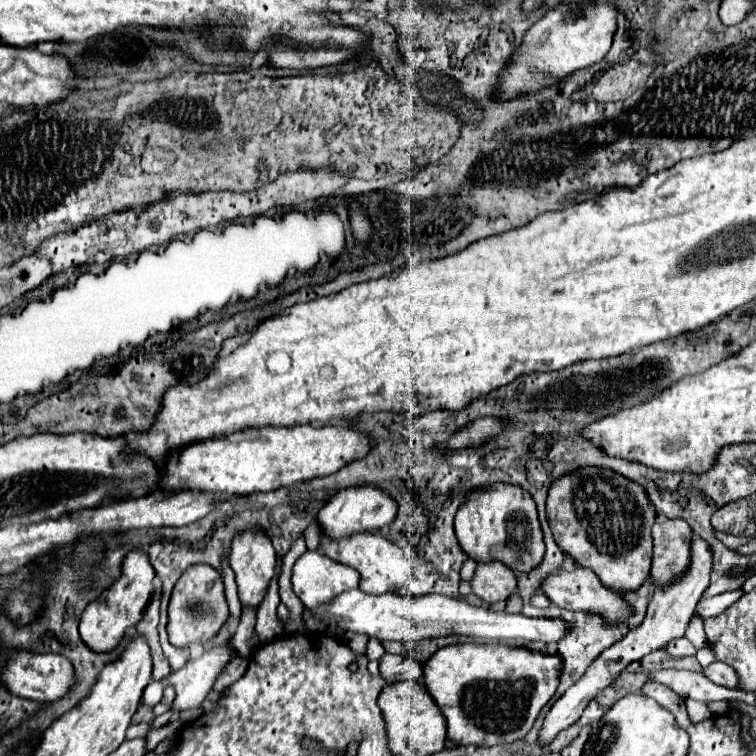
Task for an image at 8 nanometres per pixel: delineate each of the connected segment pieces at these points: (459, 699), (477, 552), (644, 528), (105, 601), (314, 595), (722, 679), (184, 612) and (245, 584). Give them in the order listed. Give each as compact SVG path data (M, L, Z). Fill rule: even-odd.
M456 643L438 649L424 663L424 685L448 721L448 739L456 745L492 747L522 739L534 725L542 707L552 699L560 683L560 655L544 655L530 649L514 649L494 643Z
M488 485L488 489L474 489L460 505L454 531L460 547L474 561L502 561L514 573L534 569L544 557L542 529L538 521L536 503L518 485Z
M588 467L588 469L578 469L576 473L566 473L566 477L558 477L556 481L552 481L552 485L548 489L546 513L548 513L548 523L550 523L550 529L554 533L554 539L562 547L562 551L572 555L578 565L592 569L598 575L598 579L602 581L602 585L606 585L614 591L636 591L648 579L648 571L650 571L650 563L652 563L652 535L650 535L650 529L654 525L656 511L654 511L654 505L648 501L648 495L644 493L644 489L640 485L636 485L634 481L628 481L624 475L620 475L612 469L592 469L592 467Z
M132 549L122 561L120 579L116 579L108 589L104 589L94 601L90 601L82 613L80 635L92 651L98 651L98 653L112 651L122 639L124 631L142 619L142 613L154 589L152 579L154 579L154 569L148 561L148 555L142 549Z
M306 551L292 567L292 591L308 609L358 587L358 579L360 575L352 567L340 565L320 551Z
M712 661L708 667L702 669L702 675L706 675L712 683L718 683L718 685L724 685L724 687L730 687L730 689L738 687L736 671L722 661Z
M192 565L178 579L168 605L168 637L172 645L190 645L192 641L208 641L226 623L230 611L224 597L220 573L210 565Z
M252 527L236 533L232 539L230 547L230 567L236 573L236 583L238 583L238 597L242 605L260 605L264 599L264 593L268 589L268 583L274 575L274 565L276 565L276 551L262 527Z

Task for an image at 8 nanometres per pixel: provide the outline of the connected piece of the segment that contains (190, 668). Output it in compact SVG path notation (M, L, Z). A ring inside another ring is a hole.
M230 639L220 645L220 647L214 647L210 651L206 651L200 659L194 659L194 661L188 661L182 669L174 671L172 675L168 675L160 681L152 681L144 690L142 702L150 707L157 704L167 686L172 686L176 689L176 699L174 699L174 709L178 711L184 711L184 709L196 709L200 707L200 703L208 697L208 693L212 691L214 683L216 683L216 677L222 673L222 669L236 657L236 649L230 645Z

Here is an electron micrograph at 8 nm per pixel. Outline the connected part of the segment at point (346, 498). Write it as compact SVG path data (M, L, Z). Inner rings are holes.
M358 485L358 487L346 487L338 491L334 497L328 499L328 503L320 509L318 519L330 537L344 537L348 533L358 533L358 531L374 531L380 529L396 517L398 503L388 497L384 489L374 489L374 485Z

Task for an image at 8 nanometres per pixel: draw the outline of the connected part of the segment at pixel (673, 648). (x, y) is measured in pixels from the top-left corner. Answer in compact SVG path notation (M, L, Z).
M676 639L672 643L668 643L668 653L674 655L674 657L682 657L682 655L694 655L696 649L690 645L688 639Z

